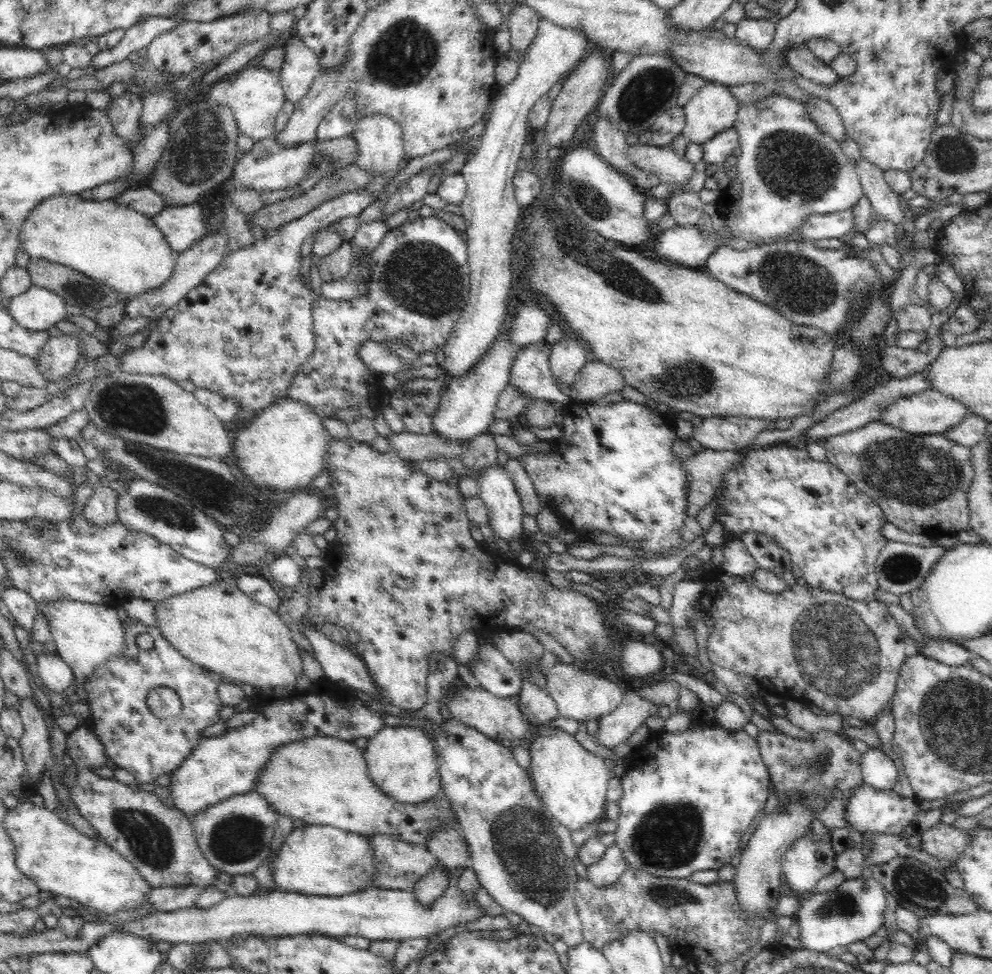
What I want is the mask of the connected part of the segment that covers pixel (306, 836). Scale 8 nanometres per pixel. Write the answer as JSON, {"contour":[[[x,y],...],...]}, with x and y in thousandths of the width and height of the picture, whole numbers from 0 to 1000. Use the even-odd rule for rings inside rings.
{"contour":[[[324,846],[294,851],[274,881],[273,892],[277,910],[283,915],[334,921],[371,912],[378,896],[369,858]]]}

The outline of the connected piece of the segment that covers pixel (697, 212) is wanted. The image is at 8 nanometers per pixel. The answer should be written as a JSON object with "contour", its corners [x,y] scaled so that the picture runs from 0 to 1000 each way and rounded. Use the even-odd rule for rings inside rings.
{"contour":[[[695,194],[677,199],[672,210],[681,231],[697,231],[703,230],[711,209],[702,195]]]}

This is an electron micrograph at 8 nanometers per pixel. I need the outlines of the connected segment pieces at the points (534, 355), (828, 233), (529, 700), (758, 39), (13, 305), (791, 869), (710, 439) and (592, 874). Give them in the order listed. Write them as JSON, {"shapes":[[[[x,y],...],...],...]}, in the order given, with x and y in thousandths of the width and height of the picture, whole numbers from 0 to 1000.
{"shapes":[[[[540,351],[521,361],[514,377],[513,394],[519,396],[532,411],[573,413],[575,407],[567,403],[558,393],[553,380],[553,354]]],[[[859,215],[843,217],[832,221],[817,221],[803,236],[813,247],[829,244],[847,244],[860,236]]],[[[527,697],[521,714],[523,715],[521,724],[533,743],[549,743],[564,735],[559,719],[536,699]]],[[[750,17],[745,25],[742,25],[741,37],[746,44],[756,47],[764,54],[770,52],[779,43],[783,27],[774,20],[758,20]]],[[[32,293],[10,307],[8,319],[16,332],[28,339],[44,340],[68,323],[65,307],[50,297]]],[[[824,839],[820,840],[815,852],[800,863],[798,869],[789,877],[788,895],[800,917],[810,919],[823,915],[824,906],[831,899],[841,895],[843,875],[839,870],[839,855]]],[[[710,428],[705,436],[700,437],[696,449],[704,452],[712,461],[746,463],[762,450],[762,446],[766,446],[769,441],[778,441],[782,437],[780,433],[778,430],[754,428]]],[[[619,866],[611,871],[611,877],[603,885],[592,889],[592,902],[601,912],[611,912],[611,910],[619,908],[632,891],[627,874]]]]}

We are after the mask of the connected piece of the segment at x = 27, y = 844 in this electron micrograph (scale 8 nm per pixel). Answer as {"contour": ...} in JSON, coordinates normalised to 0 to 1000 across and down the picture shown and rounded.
{"contour":[[[30,821],[10,830],[6,834],[3,847],[10,862],[15,869],[15,886],[18,893],[33,903],[38,912],[53,920],[67,920],[81,926],[82,932],[91,931],[113,938],[120,934],[133,934],[147,930],[146,920],[151,916],[151,910],[146,901],[129,885],[123,881],[112,869],[103,862],[91,860],[77,852],[71,845],[60,841],[54,833],[46,829],[36,828]]]}

